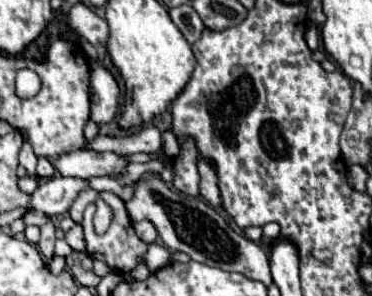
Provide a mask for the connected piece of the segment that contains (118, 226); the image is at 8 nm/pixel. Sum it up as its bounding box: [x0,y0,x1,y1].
[82,192,148,274]

